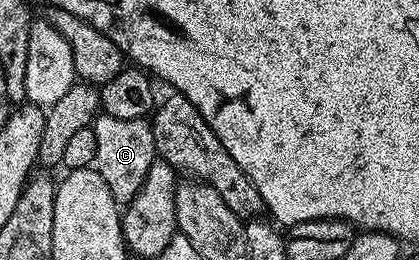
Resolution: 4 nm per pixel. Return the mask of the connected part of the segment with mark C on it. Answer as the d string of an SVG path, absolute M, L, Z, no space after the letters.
M105 113L99 114L92 126L96 133L96 157L94 158L96 170L104 177L112 197L118 200L119 204L126 205L134 198L141 186L144 185L149 167L156 158L153 126L146 119L121 119Z

